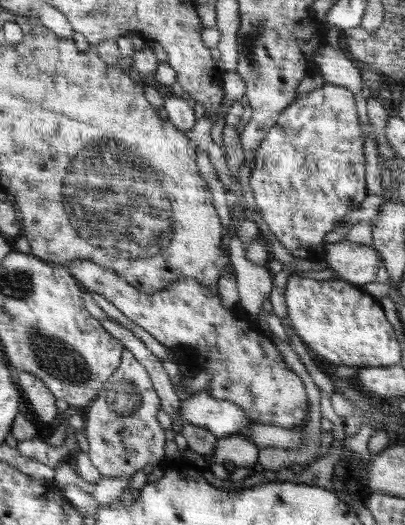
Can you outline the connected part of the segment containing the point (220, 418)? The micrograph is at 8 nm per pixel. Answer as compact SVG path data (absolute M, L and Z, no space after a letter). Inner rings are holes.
M207 391L192 394L180 403L178 414L172 419L172 431L181 432L184 421L204 428L218 439L249 431L255 424L236 403L215 399Z

